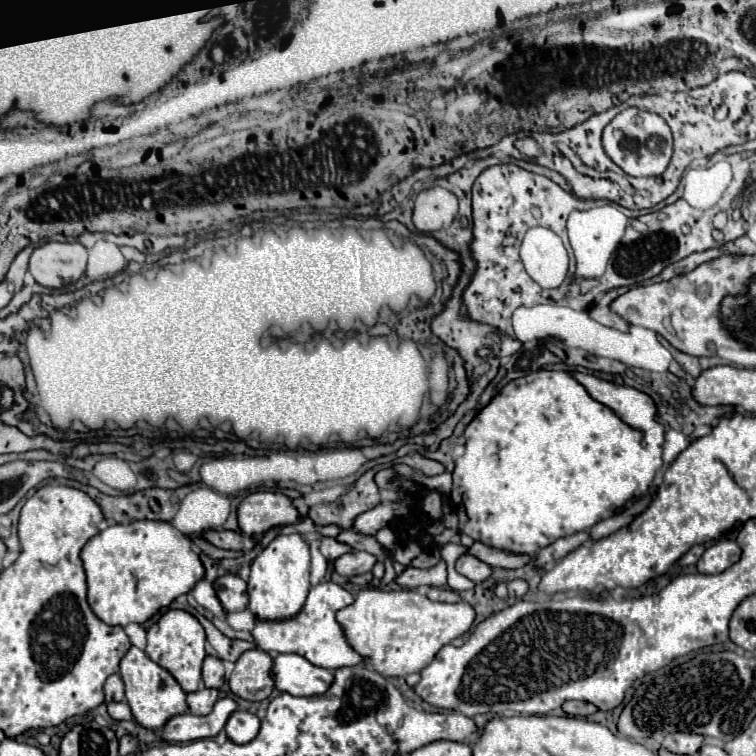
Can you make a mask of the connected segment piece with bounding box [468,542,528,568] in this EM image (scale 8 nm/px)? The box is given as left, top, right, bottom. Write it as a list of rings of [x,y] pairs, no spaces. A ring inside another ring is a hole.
[[[474,542],[470,548],[468,548],[468,554],[476,556],[478,560],[482,560],[484,564],[488,566],[502,566],[502,568],[520,568],[524,564],[528,564],[528,556],[522,556],[522,554],[508,554],[508,552],[502,552],[502,550],[496,550],[496,548],[490,548],[490,546],[484,546],[480,542]]]

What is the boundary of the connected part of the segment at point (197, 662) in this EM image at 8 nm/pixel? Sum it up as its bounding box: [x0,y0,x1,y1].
[146,610,206,694]

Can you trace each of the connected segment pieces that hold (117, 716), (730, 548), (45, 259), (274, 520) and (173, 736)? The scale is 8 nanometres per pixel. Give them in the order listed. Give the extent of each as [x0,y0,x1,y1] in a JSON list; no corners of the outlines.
[[108,702,132,720],[696,540,742,574],[30,242,88,288],[238,492,302,536],[162,698,238,742]]

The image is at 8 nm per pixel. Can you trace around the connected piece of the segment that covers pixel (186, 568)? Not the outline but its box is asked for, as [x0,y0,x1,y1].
[80,520,206,626]

